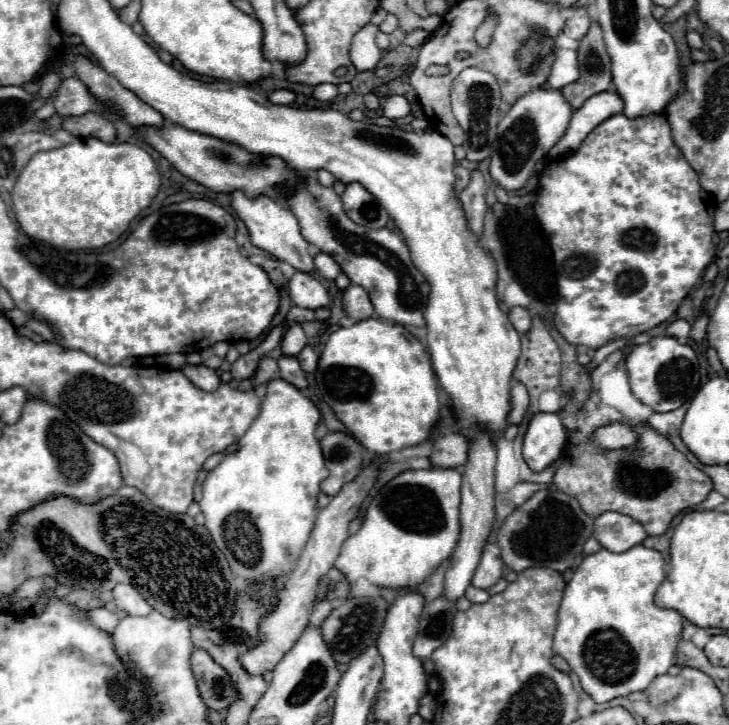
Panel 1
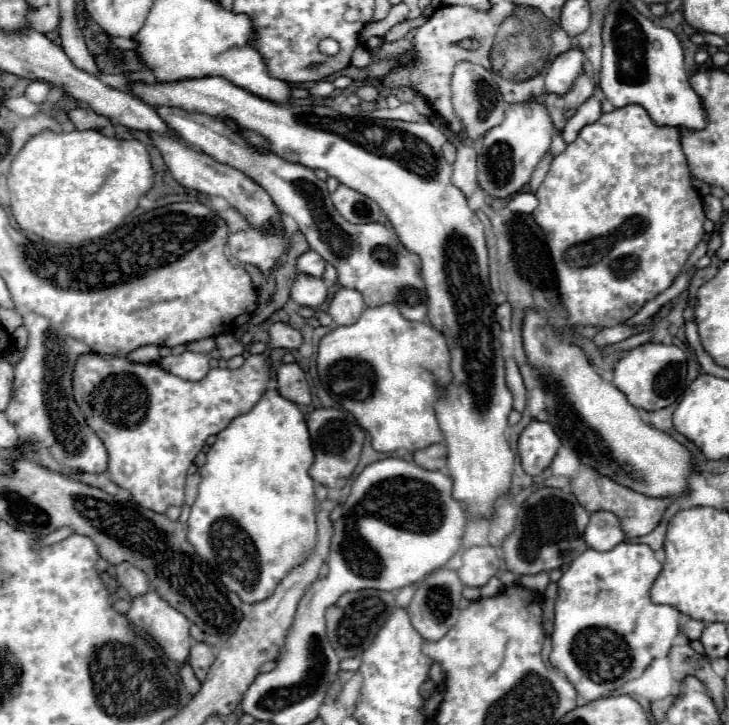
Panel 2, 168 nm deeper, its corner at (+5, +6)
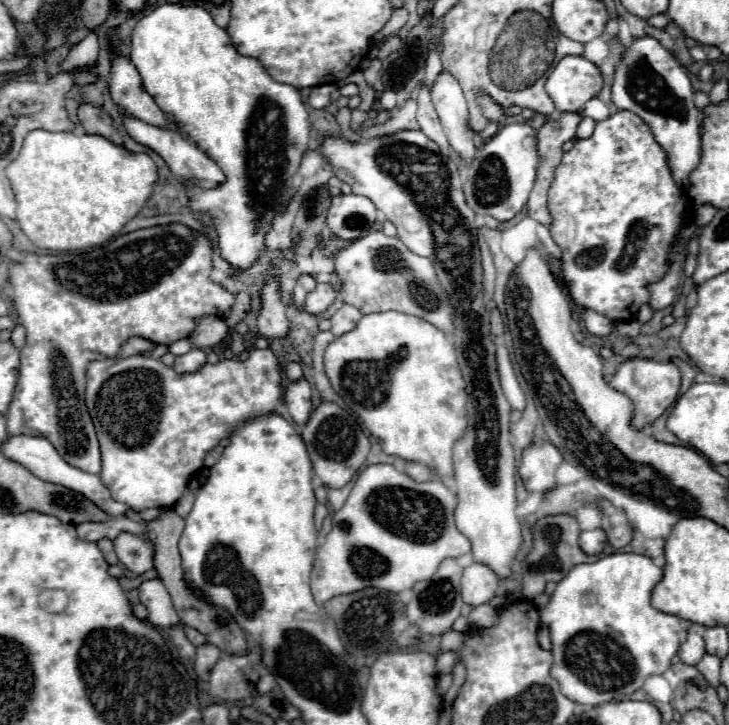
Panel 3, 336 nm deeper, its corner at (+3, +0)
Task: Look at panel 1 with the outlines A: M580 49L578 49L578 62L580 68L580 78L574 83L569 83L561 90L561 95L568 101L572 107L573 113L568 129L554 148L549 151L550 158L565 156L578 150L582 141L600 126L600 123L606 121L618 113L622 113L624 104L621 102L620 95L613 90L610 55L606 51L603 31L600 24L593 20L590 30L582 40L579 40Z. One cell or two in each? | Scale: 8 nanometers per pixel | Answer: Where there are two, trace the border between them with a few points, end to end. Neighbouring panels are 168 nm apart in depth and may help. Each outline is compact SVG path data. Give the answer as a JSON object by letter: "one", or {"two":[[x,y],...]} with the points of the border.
{"A":{"two":[[612,90],[603,90],[594,94],[573,110]]}}

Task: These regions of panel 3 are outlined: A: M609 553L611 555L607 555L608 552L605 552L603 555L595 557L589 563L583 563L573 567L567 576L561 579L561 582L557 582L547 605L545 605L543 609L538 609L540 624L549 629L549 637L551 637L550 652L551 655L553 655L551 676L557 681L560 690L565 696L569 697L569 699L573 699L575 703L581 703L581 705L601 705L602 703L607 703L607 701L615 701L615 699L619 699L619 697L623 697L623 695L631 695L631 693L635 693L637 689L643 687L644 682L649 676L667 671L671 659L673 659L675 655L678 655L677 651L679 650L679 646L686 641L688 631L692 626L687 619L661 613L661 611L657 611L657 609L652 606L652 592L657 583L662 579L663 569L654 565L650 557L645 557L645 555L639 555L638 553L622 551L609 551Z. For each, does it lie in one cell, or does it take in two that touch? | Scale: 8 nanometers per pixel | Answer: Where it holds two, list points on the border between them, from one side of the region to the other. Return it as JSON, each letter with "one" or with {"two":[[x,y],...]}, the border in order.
{"A":"one"}

